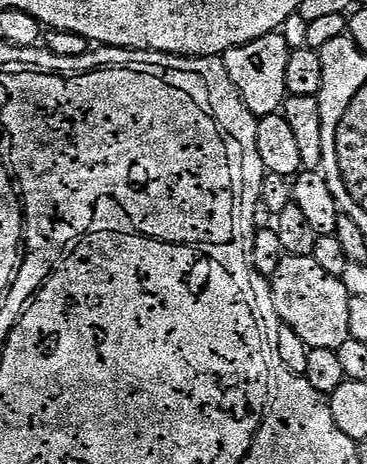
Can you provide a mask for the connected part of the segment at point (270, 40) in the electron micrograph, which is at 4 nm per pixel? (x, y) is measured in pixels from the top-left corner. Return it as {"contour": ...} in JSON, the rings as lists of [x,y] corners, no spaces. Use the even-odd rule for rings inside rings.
{"contour":[[[266,32],[264,35],[248,40],[245,44],[241,43],[228,48],[223,55],[230,79],[236,84],[248,112],[259,119],[278,112],[280,110],[279,105],[282,103],[284,97],[286,100],[289,93],[289,67],[293,43],[292,40],[289,41],[281,33],[283,32]]]}

